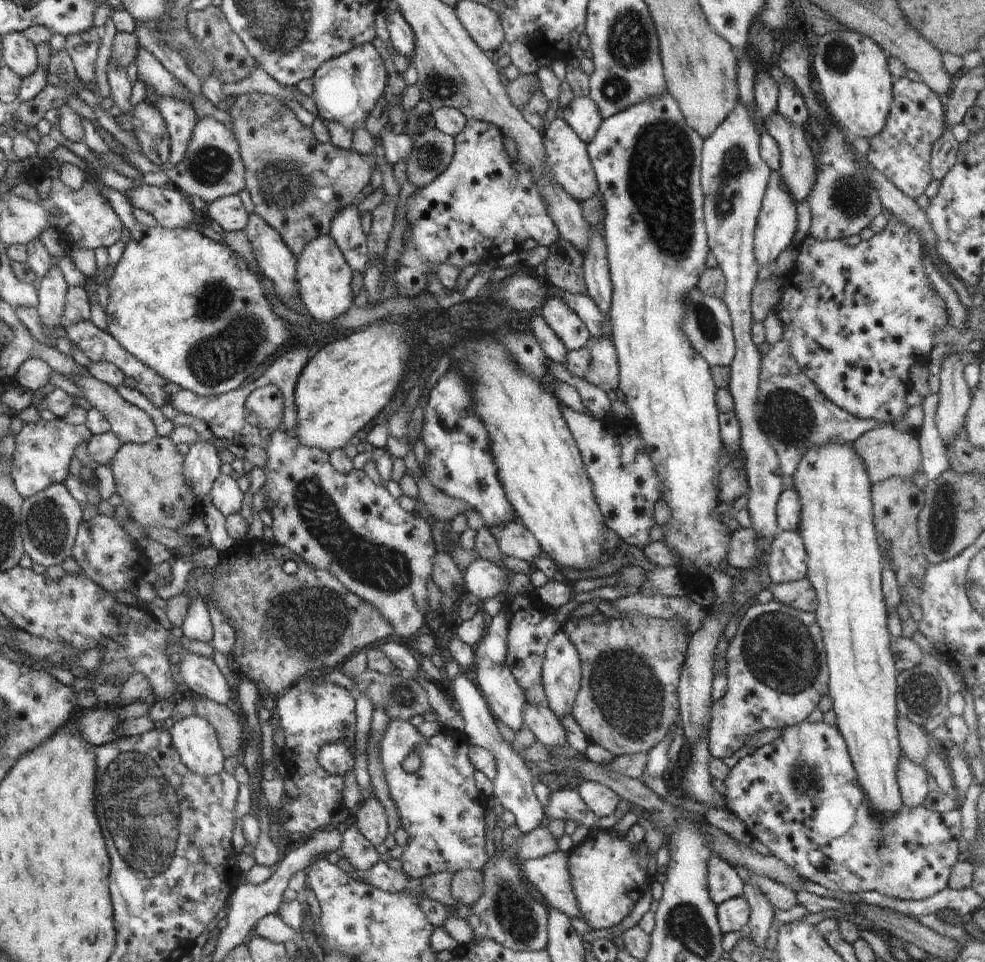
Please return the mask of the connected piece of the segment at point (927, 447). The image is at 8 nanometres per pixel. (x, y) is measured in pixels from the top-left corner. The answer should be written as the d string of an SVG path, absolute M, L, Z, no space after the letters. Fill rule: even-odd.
M931 393L924 397L922 402L923 424L917 430L923 472L930 480L938 478L945 470L951 468L947 459L947 448L936 428L935 418L938 405L938 394Z

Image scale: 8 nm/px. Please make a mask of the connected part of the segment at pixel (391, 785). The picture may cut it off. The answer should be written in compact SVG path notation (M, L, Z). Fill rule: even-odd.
M392 719L385 730L380 742L380 760L382 760L383 775L388 787L390 798L395 803L400 814L400 822L408 836L404 845L400 862L402 870L408 877L426 878L436 873L457 873L461 870L480 871L486 864L486 839L484 822L487 813L488 798L483 794L474 781L476 768L468 758L469 740L464 732L443 730L433 737L424 738L409 721ZM416 750L420 756L421 765L417 773L406 773L402 769L402 761Z

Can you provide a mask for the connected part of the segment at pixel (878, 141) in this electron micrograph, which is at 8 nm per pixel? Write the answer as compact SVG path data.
M908 77L894 78L892 104L887 116L887 124L871 139L866 158L870 165L880 171L892 184L910 198L924 194L925 188L933 180L929 158L936 140L946 128L945 108L927 84L917 83Z

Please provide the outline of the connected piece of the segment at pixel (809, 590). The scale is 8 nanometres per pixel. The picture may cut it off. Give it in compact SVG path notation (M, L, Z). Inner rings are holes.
M807 578L792 582L771 582L765 585L765 589L772 591L774 600L805 613L814 613L819 605L816 591Z

